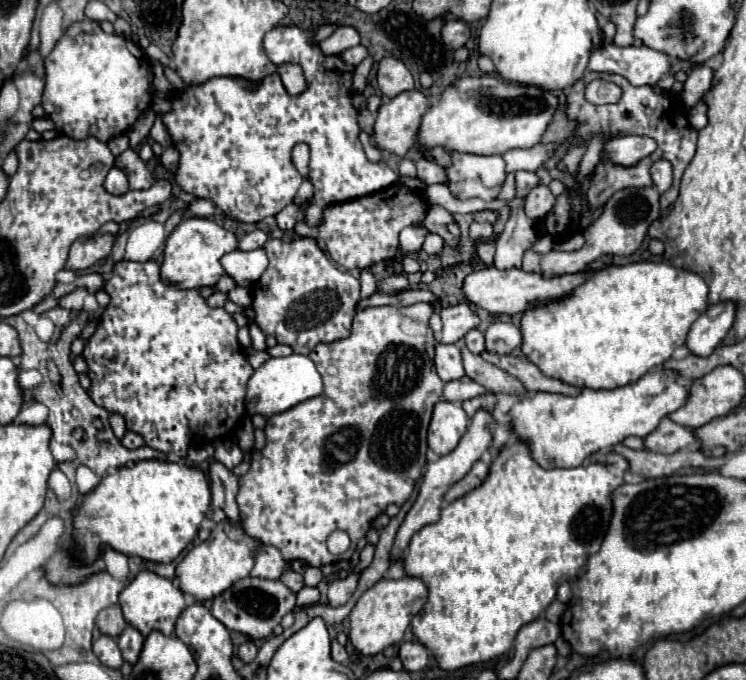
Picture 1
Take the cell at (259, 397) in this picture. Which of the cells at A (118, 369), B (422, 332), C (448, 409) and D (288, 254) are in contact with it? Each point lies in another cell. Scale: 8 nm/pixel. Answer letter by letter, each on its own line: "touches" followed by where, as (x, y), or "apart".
A: touches (245, 392)
B: touches (306, 398)
C: apart
D: touches (300, 353)

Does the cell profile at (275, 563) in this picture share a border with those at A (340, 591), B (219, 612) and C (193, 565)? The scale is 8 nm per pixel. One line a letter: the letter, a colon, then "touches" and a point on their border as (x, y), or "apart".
A: apart
B: touches (263, 578)
C: touches (252, 559)

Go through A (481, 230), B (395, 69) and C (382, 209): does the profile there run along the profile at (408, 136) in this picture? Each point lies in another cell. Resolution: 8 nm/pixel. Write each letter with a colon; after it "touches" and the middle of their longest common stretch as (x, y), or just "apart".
A: apart
B: touches (401, 92)
C: apart

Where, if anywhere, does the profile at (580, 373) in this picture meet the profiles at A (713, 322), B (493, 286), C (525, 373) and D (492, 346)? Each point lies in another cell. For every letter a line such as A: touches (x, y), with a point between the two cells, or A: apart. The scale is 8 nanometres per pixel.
A: touches (691, 325)
B: touches (558, 298)
C: touches (550, 376)
D: touches (521, 336)

